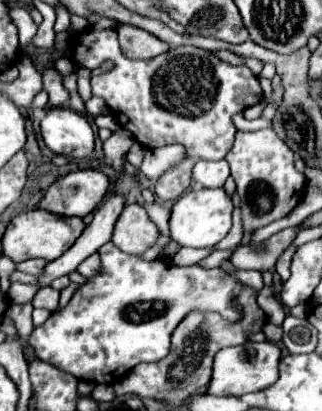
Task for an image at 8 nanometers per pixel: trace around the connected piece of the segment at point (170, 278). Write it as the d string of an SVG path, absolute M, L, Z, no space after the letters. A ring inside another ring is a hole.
M112 243L98 249L100 261L106 269L100 271L100 275L92 277L86 285L78 287L74 297L68 301L66 307L54 311L44 325L36 327L30 337L30 345L36 351L36 357L40 361L46 361L54 367L58 367L64 373L74 375L76 379L94 381L94 383L114 383L120 381L132 367L138 363L152 363L160 361L170 353L170 335L188 315L188 311L200 309L200 311L218 311L228 321L236 321L240 317L240 305L236 303L236 295L240 293L242 283L222 269L202 269L200 265L192 267L178 267L168 259L168 265L160 259L144 261L136 255L128 255L118 251Z

